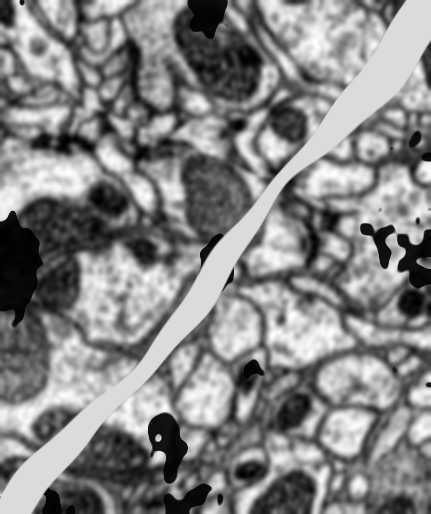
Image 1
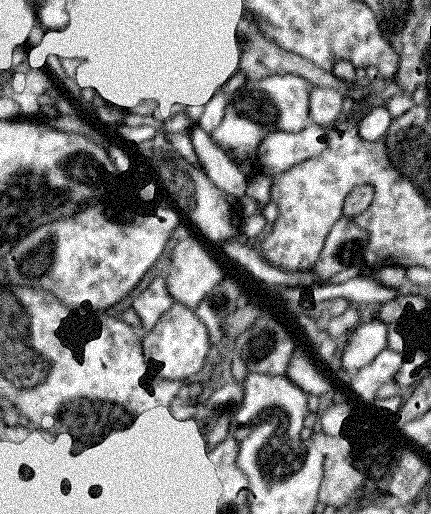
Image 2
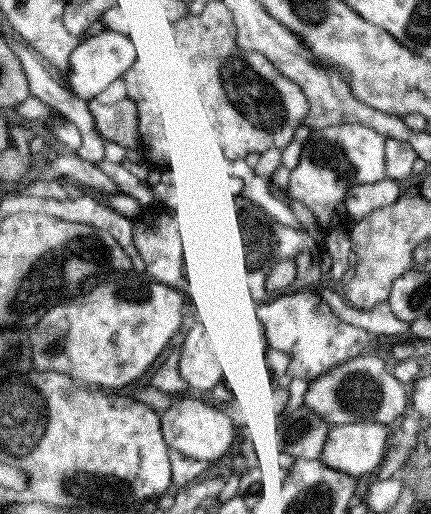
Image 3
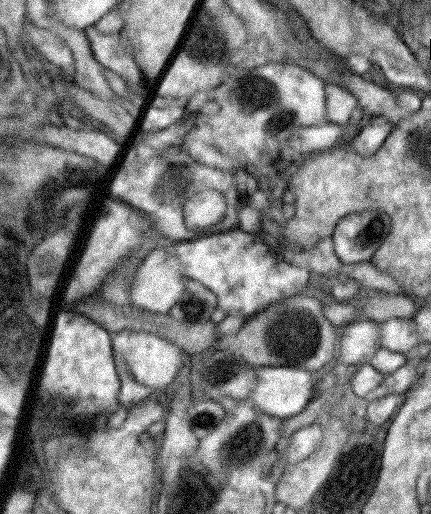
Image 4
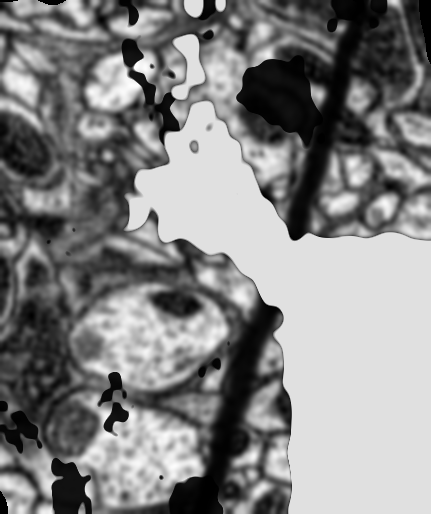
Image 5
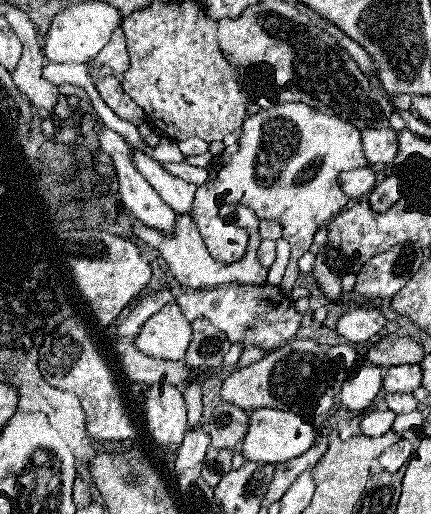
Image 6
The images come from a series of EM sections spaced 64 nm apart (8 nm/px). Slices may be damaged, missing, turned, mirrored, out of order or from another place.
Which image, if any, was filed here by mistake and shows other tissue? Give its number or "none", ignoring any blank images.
none

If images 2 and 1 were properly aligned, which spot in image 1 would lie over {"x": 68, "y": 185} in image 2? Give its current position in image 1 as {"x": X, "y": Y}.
{"x": 86, "y": 212}

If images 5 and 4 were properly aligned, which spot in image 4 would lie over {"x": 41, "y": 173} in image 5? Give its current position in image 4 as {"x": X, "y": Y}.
{"x": 5, "y": 88}

